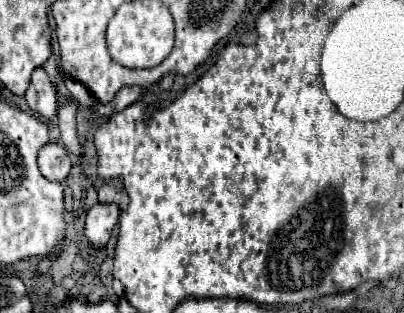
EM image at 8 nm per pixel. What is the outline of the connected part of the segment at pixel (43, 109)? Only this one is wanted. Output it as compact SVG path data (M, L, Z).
M38 67L32 73L30 85L26 89L26 101L28 101L30 109L38 111L42 117L46 117L46 119L56 117L56 109L58 109L56 91L54 91L54 87L52 87L52 83L42 67Z

